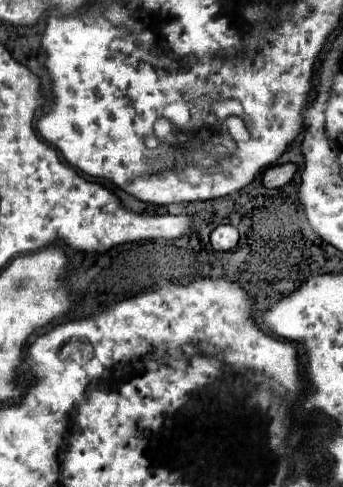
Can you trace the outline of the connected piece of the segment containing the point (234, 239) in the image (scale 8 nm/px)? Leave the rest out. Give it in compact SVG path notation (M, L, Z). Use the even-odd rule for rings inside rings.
M230 224L218 226L212 234L210 234L210 242L214 250L232 250L238 244L238 230Z

